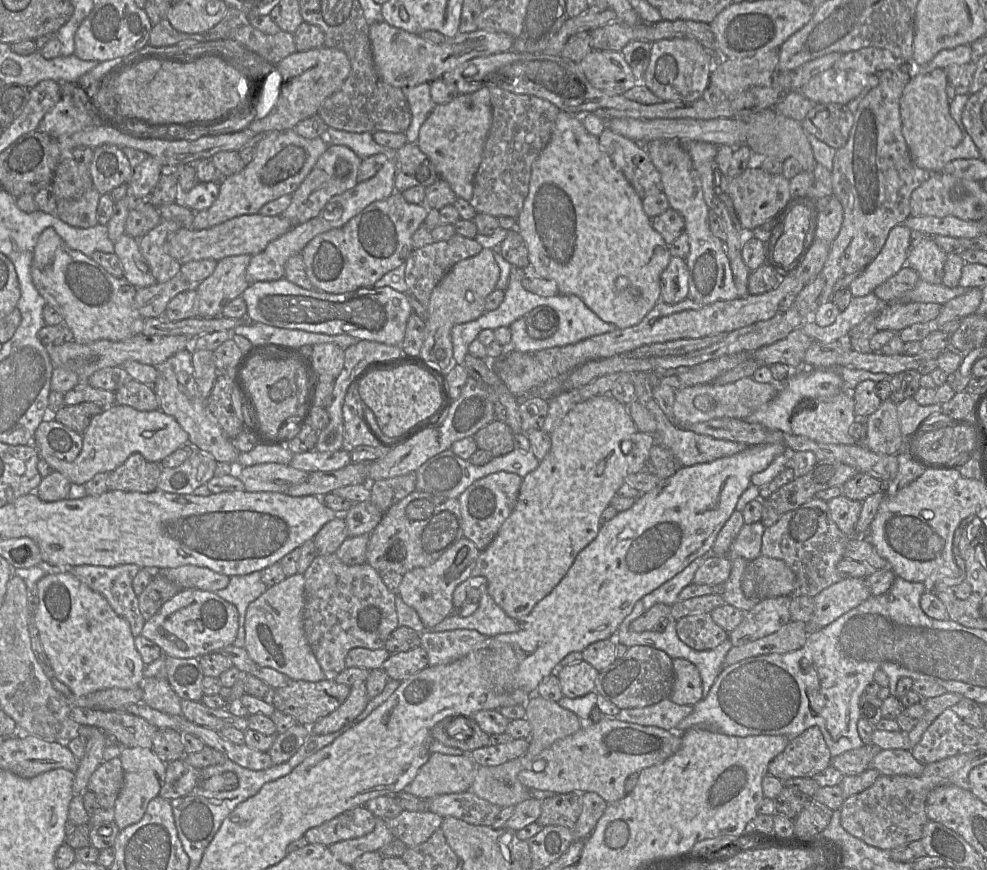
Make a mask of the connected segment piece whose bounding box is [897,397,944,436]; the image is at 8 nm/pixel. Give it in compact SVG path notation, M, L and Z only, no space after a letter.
M914 397L907 398L897 404L898 420L903 436L913 434L938 414L944 414L942 404L929 406L919 405Z

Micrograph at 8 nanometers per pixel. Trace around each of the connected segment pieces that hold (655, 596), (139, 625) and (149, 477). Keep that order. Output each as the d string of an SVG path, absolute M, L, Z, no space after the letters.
M706 556L696 558L684 570L670 580L663 583L659 588L645 595L641 600L645 611L655 604L667 604L672 606L678 601L680 592L693 582L693 577L698 568L704 563Z
M122 564L114 567L80 565L67 570L90 589L104 596L112 609L127 620L136 637L142 635L146 622L132 587L132 581L140 569L136 564Z
M136 452L108 476L108 489L150 493L158 489L162 467Z

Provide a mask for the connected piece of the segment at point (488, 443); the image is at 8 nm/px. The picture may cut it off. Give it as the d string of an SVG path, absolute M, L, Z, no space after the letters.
M494 419L485 427L481 428L475 435L478 449L492 453L493 457L502 456L514 449L514 433L510 427Z

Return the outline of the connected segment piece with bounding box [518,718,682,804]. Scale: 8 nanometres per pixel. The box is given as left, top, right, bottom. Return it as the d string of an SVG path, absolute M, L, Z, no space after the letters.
M602 718L598 722L583 725L578 732L556 741L548 749L543 750L538 754L538 760L545 761L545 768L542 771L523 770L519 773L518 778L528 789L555 793L595 792L609 804L626 795L625 782L629 775L662 763L676 753L681 744L682 735L676 731L656 726L643 726L619 719Z

